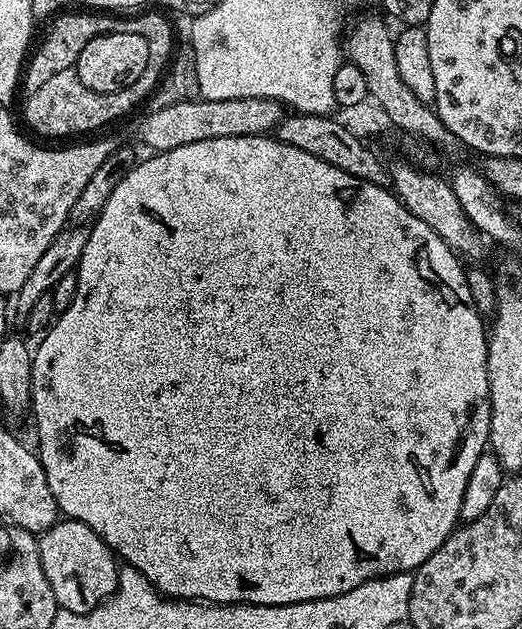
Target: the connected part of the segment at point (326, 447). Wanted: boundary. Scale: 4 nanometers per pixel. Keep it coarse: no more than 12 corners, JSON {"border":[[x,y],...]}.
{"border":[[135,162],[32,354],[171,599],[417,571],[487,324],[390,187]]}

